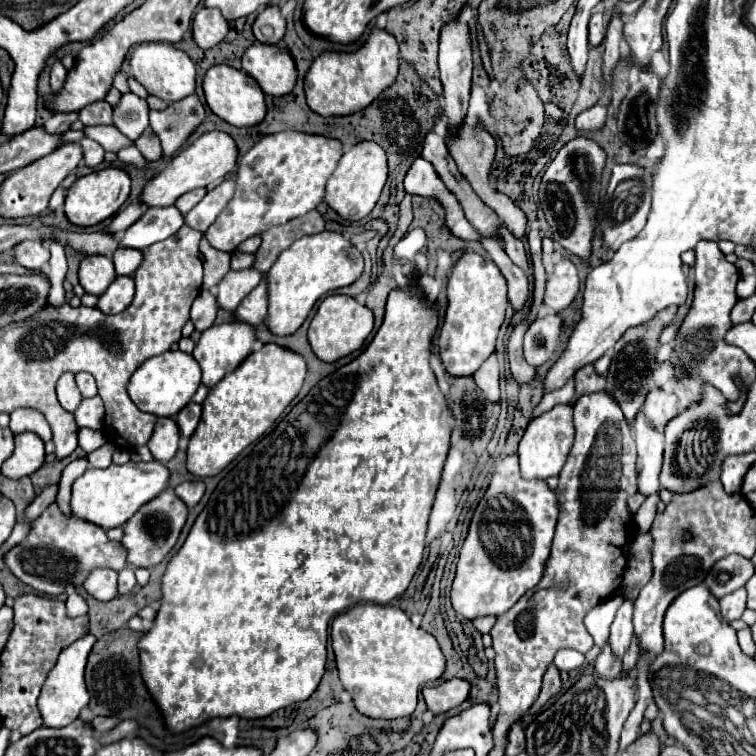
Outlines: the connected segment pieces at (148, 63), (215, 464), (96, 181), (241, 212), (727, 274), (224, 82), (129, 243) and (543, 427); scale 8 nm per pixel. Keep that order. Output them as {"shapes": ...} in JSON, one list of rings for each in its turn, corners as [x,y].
{"shapes":[[[[159,42],[135,46],[135,50],[129,58],[129,64],[131,64],[133,78],[151,96],[157,96],[165,102],[177,102],[195,92],[195,64],[189,60],[189,56],[183,50],[177,50],[175,46],[159,44]]],[[[265,344],[249,354],[235,372],[209,390],[203,402],[203,414],[187,448],[187,470],[193,476],[217,476],[231,460],[235,460],[251,442],[261,438],[285,408],[299,394],[305,380],[305,360],[287,352],[277,344]]],[[[103,168],[97,172],[91,172],[87,176],[81,176],[73,182],[73,186],[67,190],[65,198],[65,214],[75,226],[95,226],[107,218],[111,218],[127,200],[129,196],[129,174],[123,168]]],[[[295,130],[263,136],[247,154],[239,156],[235,194],[207,228],[205,238],[213,248],[231,254],[243,240],[315,210],[323,202],[325,184],[341,154],[341,142],[325,136]]],[[[699,242],[695,248],[695,294],[689,314],[679,326],[679,332],[675,336],[675,370],[679,370],[683,376],[695,376],[703,384],[715,386],[727,400],[739,398],[739,388],[733,382],[733,374],[741,374],[745,386],[749,388],[755,380],[755,364],[747,358],[747,354],[725,342],[727,330],[733,326],[731,322],[731,310],[737,302],[735,286],[739,280],[737,268],[723,260],[723,252],[719,250],[717,242]]],[[[211,66],[203,76],[203,94],[209,110],[233,126],[255,126],[265,118],[265,96],[259,86],[241,70],[231,66]]],[[[175,206],[147,208],[145,214],[123,232],[119,248],[145,250],[151,244],[173,236],[181,226],[183,226],[183,216]]],[[[567,404],[555,406],[553,410],[545,412],[541,418],[529,422],[521,442],[519,442],[519,466],[523,478],[539,478],[545,480],[549,476],[559,476],[567,454],[573,444],[573,408]]]]}

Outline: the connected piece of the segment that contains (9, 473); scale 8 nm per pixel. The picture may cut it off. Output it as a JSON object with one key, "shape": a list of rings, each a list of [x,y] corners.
{"shape":[[[21,432],[15,434],[15,450],[5,460],[1,474],[15,480],[23,476],[31,476],[35,470],[43,466],[43,460],[45,460],[43,440],[33,432]]]}

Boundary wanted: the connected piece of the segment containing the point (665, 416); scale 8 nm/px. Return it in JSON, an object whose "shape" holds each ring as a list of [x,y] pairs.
{"shape":[[[651,390],[645,406],[643,406],[643,414],[649,420],[649,424],[657,430],[663,430],[667,426],[669,420],[673,420],[679,410],[677,410],[677,396],[667,394],[663,390]]]}

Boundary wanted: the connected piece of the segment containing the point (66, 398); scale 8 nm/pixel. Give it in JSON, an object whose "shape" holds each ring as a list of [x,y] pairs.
{"shape":[[[67,372],[59,378],[57,382],[57,398],[61,402],[61,406],[67,410],[67,412],[75,412],[75,408],[79,406],[79,402],[83,400],[77,384],[75,384],[75,374]]]}

